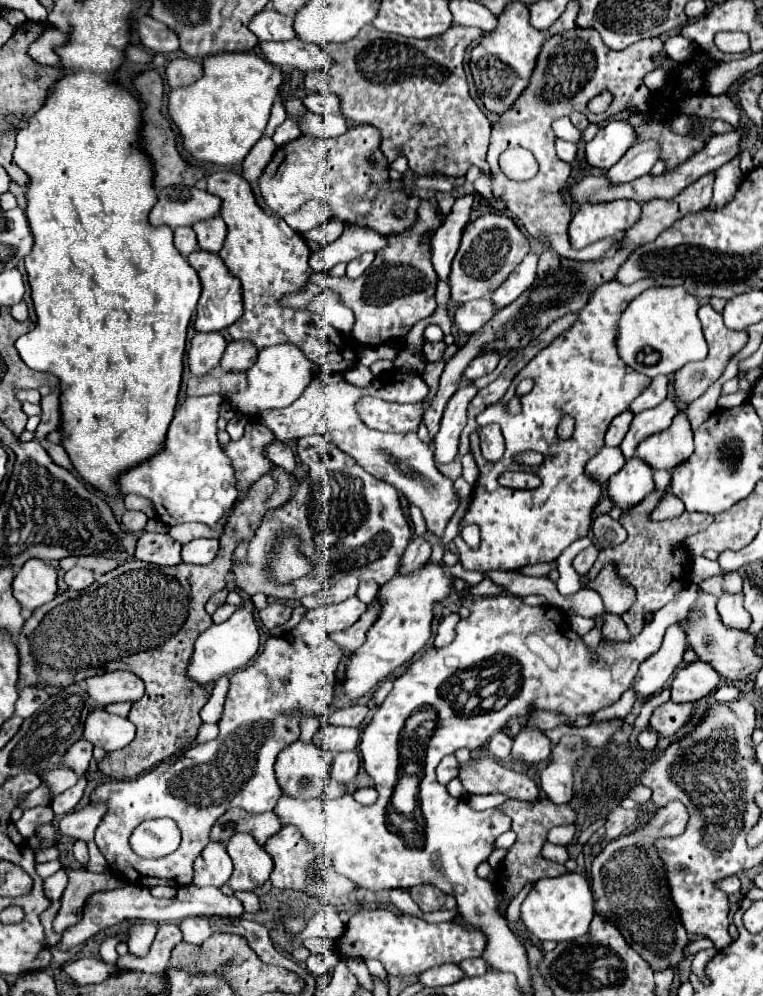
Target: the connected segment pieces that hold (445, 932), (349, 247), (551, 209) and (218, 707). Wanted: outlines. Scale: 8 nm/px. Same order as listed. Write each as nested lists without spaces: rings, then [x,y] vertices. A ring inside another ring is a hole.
[[[360,908],[346,922],[344,934],[336,940],[336,950],[340,958],[378,960],[390,976],[418,976],[444,962],[460,964],[466,958],[480,958],[486,942],[484,932],[470,930],[462,922],[430,924],[408,912],[398,914],[392,908]]]
[[[346,224],[344,232],[336,241],[324,246],[320,252],[311,254],[310,268],[314,272],[326,272],[339,262],[348,263],[364,252],[378,252],[384,246],[386,246],[386,236],[356,224]]]
[[[574,26],[572,30],[564,30],[564,32],[548,36],[538,54],[530,84],[520,94],[520,98],[514,102],[514,106],[510,110],[506,110],[500,116],[500,120],[492,126],[488,164],[494,174],[494,180],[492,180],[494,198],[504,202],[506,210],[510,210],[524,224],[524,228],[528,230],[530,236],[534,236],[538,242],[546,244],[548,248],[556,250],[560,256],[570,258],[570,260],[584,260],[584,262],[602,258],[606,252],[610,252],[614,248],[614,238],[596,242],[590,248],[582,248],[582,250],[572,248],[572,244],[568,240],[568,222],[572,220],[572,210],[564,196],[564,190],[568,190],[570,166],[564,164],[556,156],[556,150],[554,150],[556,136],[552,130],[552,122],[562,116],[570,116],[572,112],[582,112],[588,116],[590,122],[600,124],[612,116],[624,112],[630,106],[636,106],[640,112],[650,112],[652,96],[650,96],[648,88],[644,86],[644,76],[656,68],[662,68],[668,74],[672,74],[678,66],[680,64],[674,62],[666,54],[664,42],[660,38],[640,40],[640,42],[628,46],[626,50],[614,52],[604,46],[604,42],[600,40],[600,34],[596,34],[596,30],[592,30],[592,28]],[[656,54],[662,56],[660,66],[654,62]],[[602,90],[612,92],[614,102],[610,104],[610,108],[604,114],[596,116],[596,114],[588,112],[586,104],[590,98],[598,96]],[[516,146],[528,148],[540,164],[538,174],[528,182],[512,182],[498,168],[500,152],[508,150],[508,148],[516,148]]]
[[[222,676],[222,678],[216,682],[210,700],[208,700],[206,706],[202,708],[202,720],[204,720],[204,722],[216,724],[216,722],[220,720],[220,714],[222,714],[222,708],[224,708],[224,700],[226,700],[226,694],[228,694],[228,688],[230,688],[228,676]]]

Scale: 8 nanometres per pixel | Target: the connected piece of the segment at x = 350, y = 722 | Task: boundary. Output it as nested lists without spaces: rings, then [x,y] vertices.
[[[356,704],[342,710],[334,710],[328,718],[328,722],[336,726],[358,727],[368,716],[368,706]]]

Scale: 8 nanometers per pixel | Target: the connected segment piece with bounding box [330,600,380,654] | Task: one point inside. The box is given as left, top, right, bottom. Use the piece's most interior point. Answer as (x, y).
(349, 639)

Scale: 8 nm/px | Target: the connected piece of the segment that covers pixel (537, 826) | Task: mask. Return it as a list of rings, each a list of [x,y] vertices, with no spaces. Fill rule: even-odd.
[[[542,798],[540,802],[508,800],[498,808],[504,810],[512,818],[512,830],[518,836],[514,846],[510,848],[506,860],[502,862],[500,876],[498,876],[498,882],[496,882],[498,888],[502,888],[504,892],[508,892],[514,898],[526,882],[534,882],[538,878],[552,878],[552,876],[560,876],[560,874],[566,872],[566,868],[562,864],[544,860],[540,856],[540,850],[542,850],[542,846],[546,842],[546,834],[550,832],[550,828],[572,824],[576,820],[576,814],[574,814],[574,810],[570,806],[556,806],[554,802],[548,802],[548,798]]]

